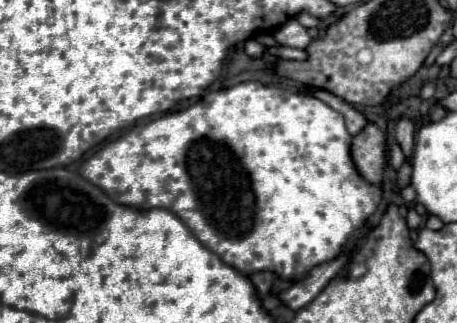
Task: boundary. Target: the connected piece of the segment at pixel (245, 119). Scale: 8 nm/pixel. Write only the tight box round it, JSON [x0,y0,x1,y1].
[80,82,382,280]

